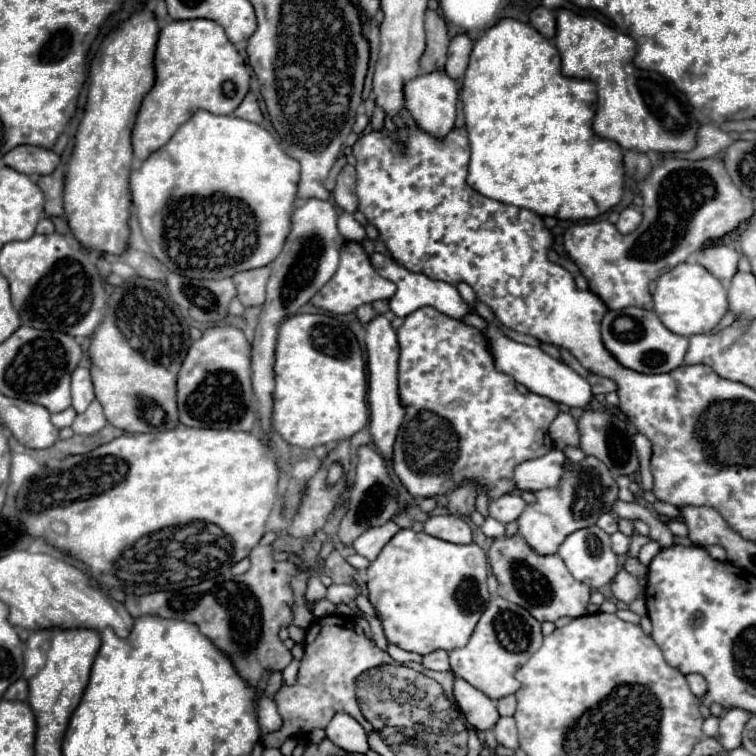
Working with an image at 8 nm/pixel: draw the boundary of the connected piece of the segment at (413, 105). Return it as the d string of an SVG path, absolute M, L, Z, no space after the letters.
M428 72L420 74L414 80L406 82L404 86L404 106L412 114L412 118L420 124L420 128L436 138L444 138L452 128L456 120L456 98L458 90L456 84L446 72Z

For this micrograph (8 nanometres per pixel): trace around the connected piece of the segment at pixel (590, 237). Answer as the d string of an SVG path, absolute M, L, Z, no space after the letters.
M720 158L660 160L648 178L638 182L638 190L644 198L644 220L634 232L618 234L616 226L608 220L594 220L572 224L564 236L564 250L588 280L590 292L598 294L610 310L626 306L650 310L652 280L664 270L686 262L706 242L722 238L754 214L752 200L738 192Z

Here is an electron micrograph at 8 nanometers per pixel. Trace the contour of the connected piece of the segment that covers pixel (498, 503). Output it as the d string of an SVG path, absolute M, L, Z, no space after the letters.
M506 494L488 502L488 514L492 514L496 520L504 524L516 520L524 508L526 508L526 502L518 494Z

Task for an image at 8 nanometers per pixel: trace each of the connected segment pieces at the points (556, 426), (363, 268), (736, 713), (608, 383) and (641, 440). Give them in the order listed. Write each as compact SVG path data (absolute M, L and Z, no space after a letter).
M560 412L554 422L550 424L550 438L554 440L556 448L566 448L568 444L578 446L580 436L578 436L578 426L576 420L572 418L570 412Z
M346 242L340 252L340 266L338 266L336 274L312 298L312 304L320 304L320 308L334 312L334 314L348 314L348 312L354 312L362 304L392 298L394 292L396 292L396 284L376 274L376 270L370 264L370 258L362 250L362 246L356 246L356 242Z
M730 708L722 718L720 718L720 744L726 748L726 750L734 750L740 746L742 742L742 730L744 730L744 724L746 720L750 718L752 714L742 710L742 708Z
M590 374L588 382L592 386L594 394L608 394L608 392L616 392L616 382L612 382L610 378L598 376L598 374Z
M637 433L633 437L633 444L640 462L640 482L642 482L642 490L650 490L650 488L652 488L652 474L650 474L652 450L650 441L646 436Z

